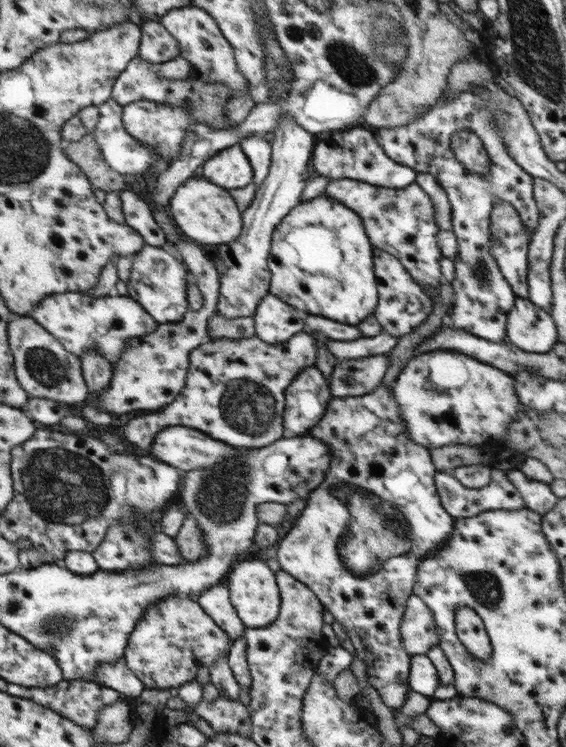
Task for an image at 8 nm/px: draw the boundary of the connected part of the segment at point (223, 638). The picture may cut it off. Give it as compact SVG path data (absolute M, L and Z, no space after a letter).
M172 593L156 601L156 605L144 613L143 620L136 625L136 632L132 633L126 660L148 687L180 689L180 686L194 680L200 666L210 669L220 658L227 657L231 642L227 631L194 597Z

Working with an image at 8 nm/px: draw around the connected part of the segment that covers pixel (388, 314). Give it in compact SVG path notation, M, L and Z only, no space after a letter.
M374 247L373 257L379 295L379 302L373 316L383 327L384 333L400 339L425 323L432 313L433 302L420 285L414 282L414 278L408 274L408 270L402 266L398 258L377 247Z

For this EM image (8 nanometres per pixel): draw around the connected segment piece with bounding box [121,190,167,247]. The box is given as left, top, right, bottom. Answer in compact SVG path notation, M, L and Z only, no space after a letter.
M132 190L121 192L126 222L146 237L148 244L162 247L167 242L166 233L155 218L150 204Z

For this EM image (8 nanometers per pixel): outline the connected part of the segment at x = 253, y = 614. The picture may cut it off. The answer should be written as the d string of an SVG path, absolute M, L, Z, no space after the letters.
M244 560L236 562L228 572L228 590L232 606L246 627L264 628L278 618L280 610L280 592L274 578L274 572L262 560Z

